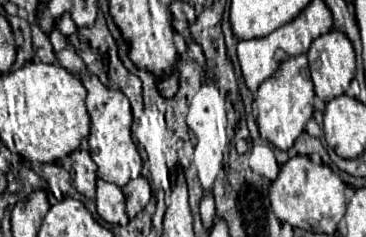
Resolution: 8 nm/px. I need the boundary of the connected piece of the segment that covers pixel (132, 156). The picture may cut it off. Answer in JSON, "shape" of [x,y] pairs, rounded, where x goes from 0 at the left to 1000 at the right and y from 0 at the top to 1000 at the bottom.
{"shape":[[[148,114],[137,131],[137,181],[148,198],[148,232],[158,249],[158,266],[180,291],[202,291],[208,316],[219,316],[219,333],[230,342],[235,376],[240,376],[240,409],[235,409],[235,451],[251,502],[251,553],[240,578],[240,637],[257,671],[257,688],[268,696],[268,747],[301,772],[317,772],[322,789],[339,789],[355,755],[369,755],[385,738],[388,671],[366,595],[361,595],[361,460],[355,460],[355,426],[350,409],[322,384],[322,376],[295,376],[290,359],[273,350],[273,333],[262,316],[251,316],[230,257],[213,241],[202,190],[164,139],[158,114]]]}

